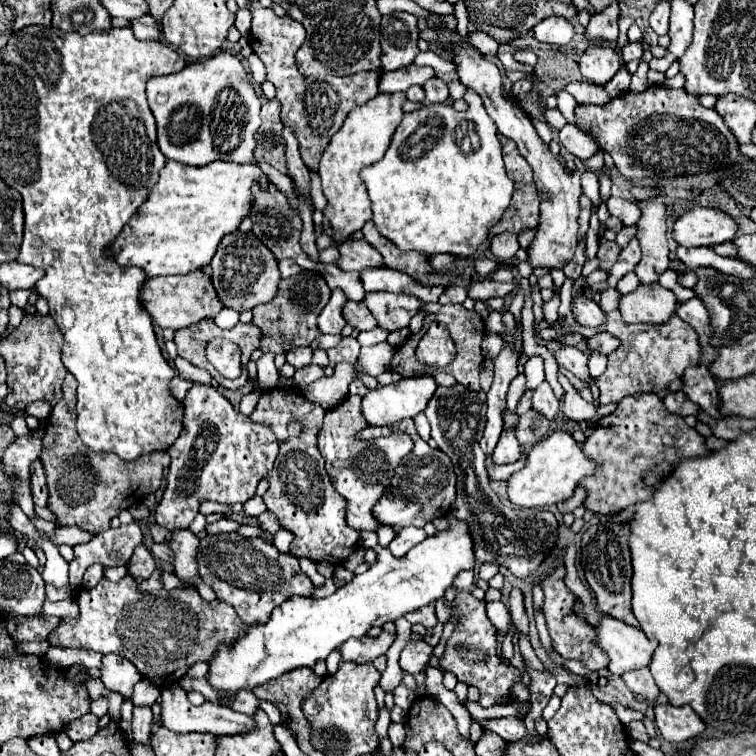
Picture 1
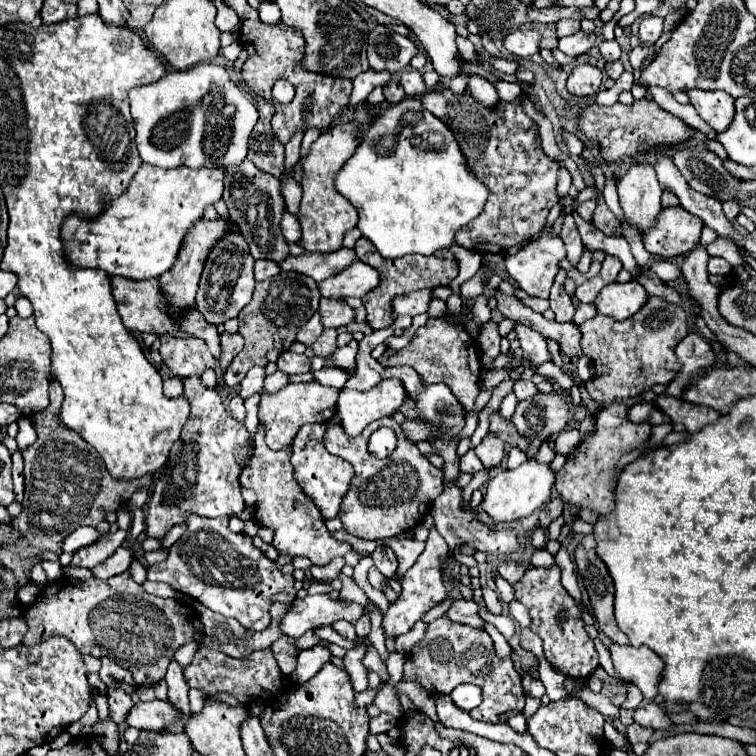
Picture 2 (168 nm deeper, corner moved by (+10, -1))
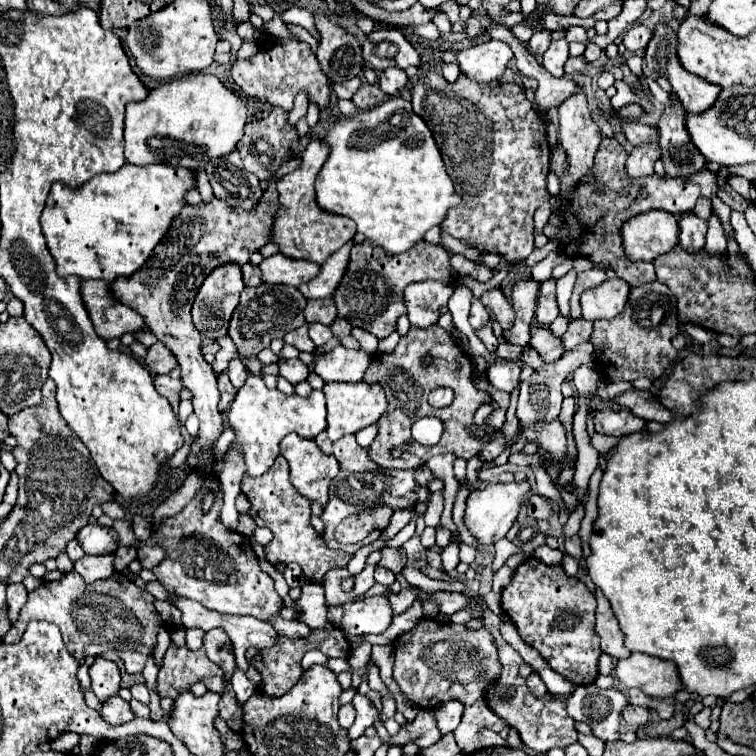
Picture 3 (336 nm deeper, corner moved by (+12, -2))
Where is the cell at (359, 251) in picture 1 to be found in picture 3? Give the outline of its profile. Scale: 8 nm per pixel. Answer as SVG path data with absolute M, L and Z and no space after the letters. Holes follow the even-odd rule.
M280 252L266 258L260 264L260 268L262 268L262 280L266 284L292 284L292 286L300 286L316 278L320 272L320 264L306 262L306 260L294 260Z

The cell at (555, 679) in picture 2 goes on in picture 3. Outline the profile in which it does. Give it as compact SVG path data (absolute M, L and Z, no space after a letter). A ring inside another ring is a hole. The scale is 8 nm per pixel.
M594 684L578 686L574 694L566 698L568 716L578 722L586 722L592 732L604 742L614 742L620 738L620 714L626 706L628 700L620 690L600 690Z

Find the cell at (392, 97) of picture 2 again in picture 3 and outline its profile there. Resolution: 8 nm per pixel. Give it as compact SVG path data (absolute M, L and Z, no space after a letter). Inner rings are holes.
M364 82L362 88L360 88L360 92L356 92L356 96L354 96L352 102L354 102L360 110L366 110L366 108L374 108L374 106L382 104L386 98L388 98L388 94L384 94L384 92L378 88L378 84L368 84L368 82Z

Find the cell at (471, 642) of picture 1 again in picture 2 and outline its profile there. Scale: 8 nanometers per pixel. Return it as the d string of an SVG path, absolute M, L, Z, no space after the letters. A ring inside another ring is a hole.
M438 617L426 627L426 635L418 641L406 655L404 679L420 683L428 693L450 693L454 685L474 683L482 689L484 701L470 711L478 721L506 723L512 715L522 713L524 693L520 677L512 665L512 659L496 657L490 635L484 629L474 629L470 625L454 623L448 617Z

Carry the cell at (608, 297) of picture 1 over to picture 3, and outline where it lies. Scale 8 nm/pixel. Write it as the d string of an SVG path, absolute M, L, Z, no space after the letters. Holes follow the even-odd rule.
M576 318L568 324L568 330L566 334L562 336L562 342L564 342L564 348L566 350L572 350L576 348L578 344L582 344L584 340L590 338L590 332L592 332L592 322L584 320L584 318Z

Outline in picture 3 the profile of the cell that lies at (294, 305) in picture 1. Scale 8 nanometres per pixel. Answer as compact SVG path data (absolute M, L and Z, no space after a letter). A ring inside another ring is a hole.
M260 284L256 288L244 288L240 304L232 314L228 334L236 344L236 350L242 358L256 358L260 350L268 348L274 338L282 338L290 330L300 328L304 320L306 298L296 286L288 284Z

